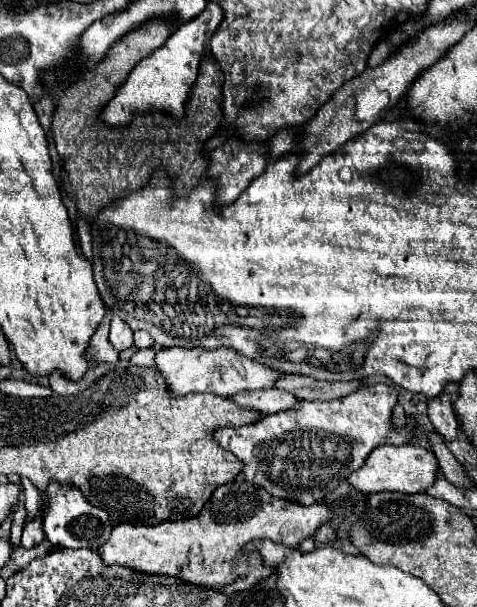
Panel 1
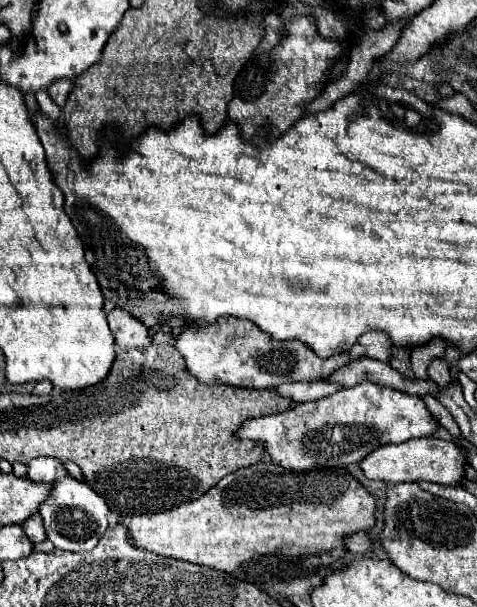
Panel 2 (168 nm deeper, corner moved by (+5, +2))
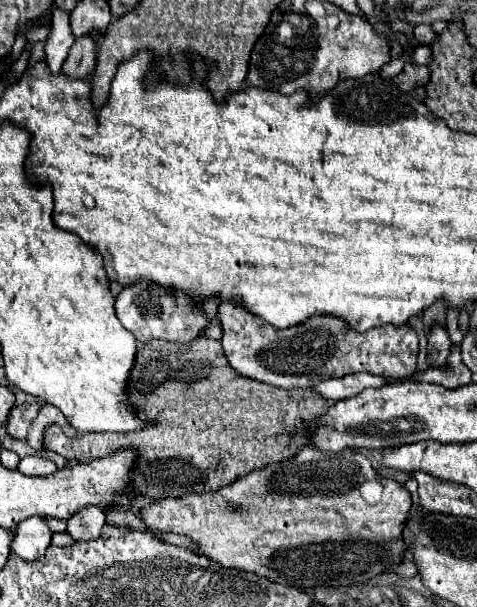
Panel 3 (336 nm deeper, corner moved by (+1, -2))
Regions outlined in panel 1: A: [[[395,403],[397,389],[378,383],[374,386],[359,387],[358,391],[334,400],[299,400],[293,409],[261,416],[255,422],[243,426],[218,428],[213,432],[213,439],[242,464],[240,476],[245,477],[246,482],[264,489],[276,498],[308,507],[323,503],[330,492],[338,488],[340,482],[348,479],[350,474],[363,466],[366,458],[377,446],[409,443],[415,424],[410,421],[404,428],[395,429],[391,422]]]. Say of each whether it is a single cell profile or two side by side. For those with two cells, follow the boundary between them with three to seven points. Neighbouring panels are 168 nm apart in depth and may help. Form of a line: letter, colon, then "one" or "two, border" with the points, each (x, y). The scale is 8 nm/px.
A: one

